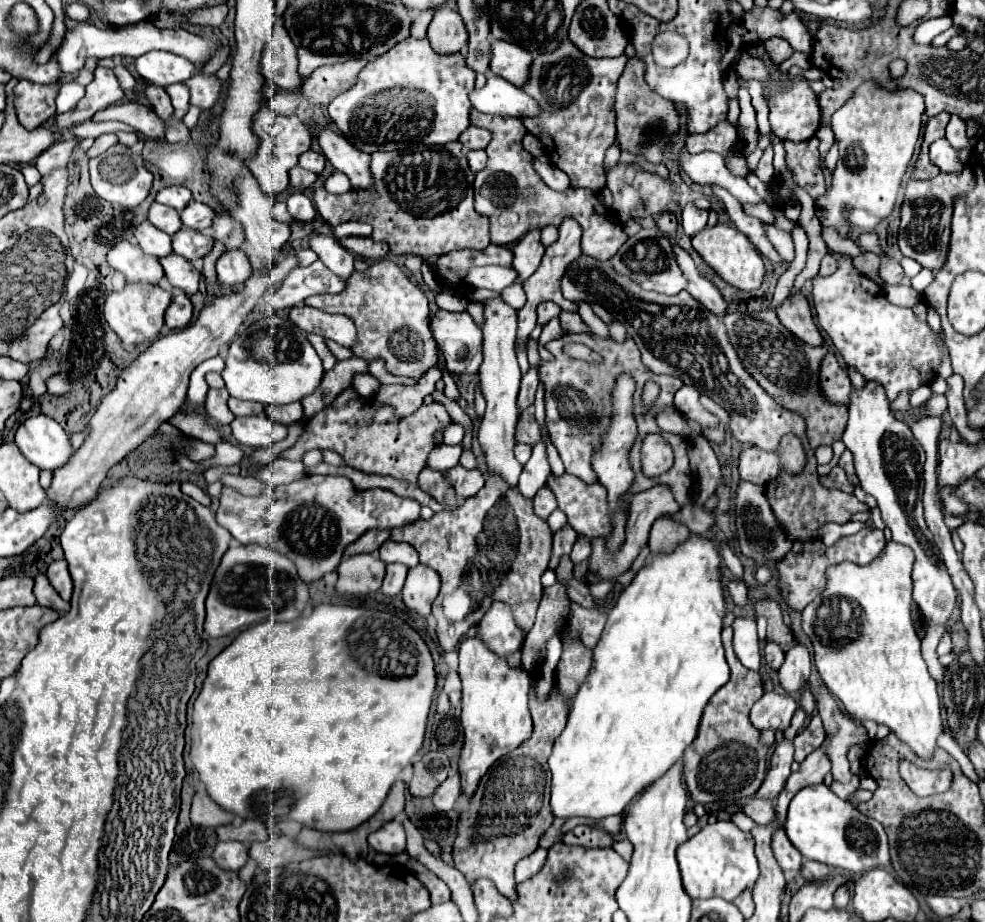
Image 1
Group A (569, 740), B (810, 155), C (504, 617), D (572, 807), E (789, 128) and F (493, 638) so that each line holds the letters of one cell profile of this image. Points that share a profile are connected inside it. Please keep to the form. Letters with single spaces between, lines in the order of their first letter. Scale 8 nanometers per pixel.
A D
B
C F
E

